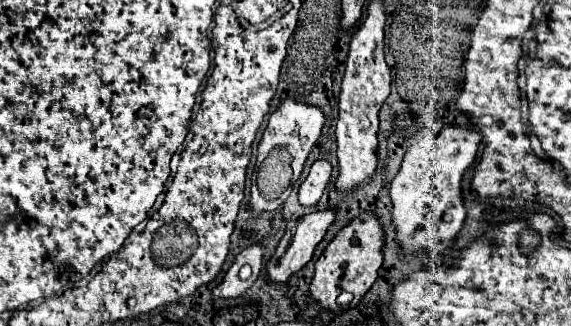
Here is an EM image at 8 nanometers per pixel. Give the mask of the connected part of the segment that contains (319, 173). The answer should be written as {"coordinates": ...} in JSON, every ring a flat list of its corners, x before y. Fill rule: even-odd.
{"coordinates":[[315,160,307,178,299,186,299,202,303,206,313,206,319,202,327,182,331,178,331,164,327,160]]}

